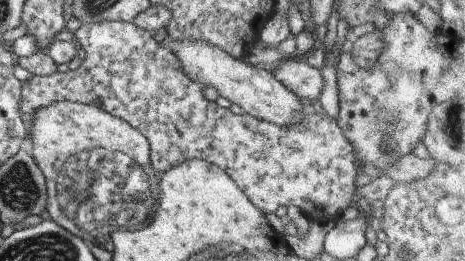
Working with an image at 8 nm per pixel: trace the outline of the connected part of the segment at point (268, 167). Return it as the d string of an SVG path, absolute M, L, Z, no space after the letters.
M127 21L84 24L73 34L73 39L83 47L83 59L78 68L49 75L31 75L26 82L20 82L19 114L27 135L31 132L33 112L51 102L94 105L111 116L119 117L145 136L149 142L151 171L155 175L191 159L205 160L219 166L230 176L249 202L263 213L274 213L278 206L295 206L309 221L321 223L336 220L341 211L351 204L359 184L357 164L353 148L337 126L336 119L307 109L305 118L299 124L275 126L247 113L233 114L203 97L203 84L185 76L177 56L167 46L156 43L150 33Z

